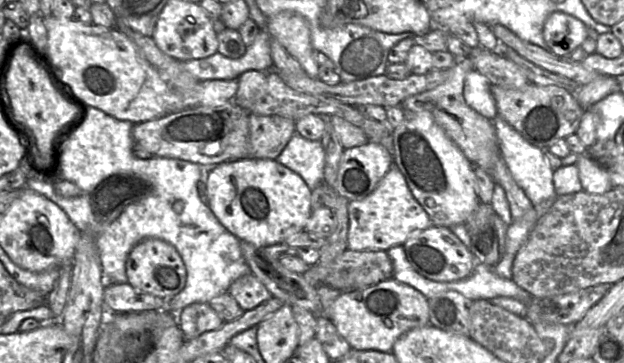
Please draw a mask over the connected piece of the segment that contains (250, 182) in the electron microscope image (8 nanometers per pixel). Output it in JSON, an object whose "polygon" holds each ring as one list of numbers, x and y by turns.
{"polygon":[[241,158,206,169,207,205,221,224,239,240,266,247,283,243,304,230,312,212,312,190,303,178,276,159]]}

